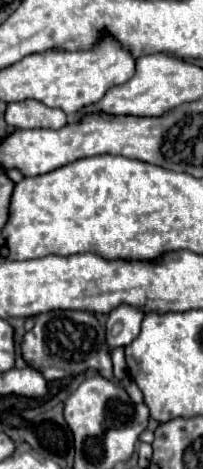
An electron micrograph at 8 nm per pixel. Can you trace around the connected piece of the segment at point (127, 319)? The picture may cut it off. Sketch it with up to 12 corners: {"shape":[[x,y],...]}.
{"shape":[[129,304],[109,314],[109,348],[131,344],[145,312]]}

